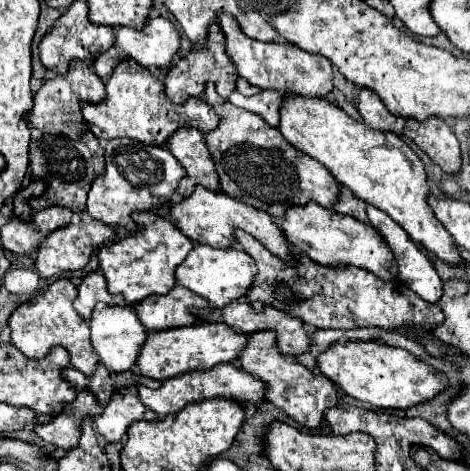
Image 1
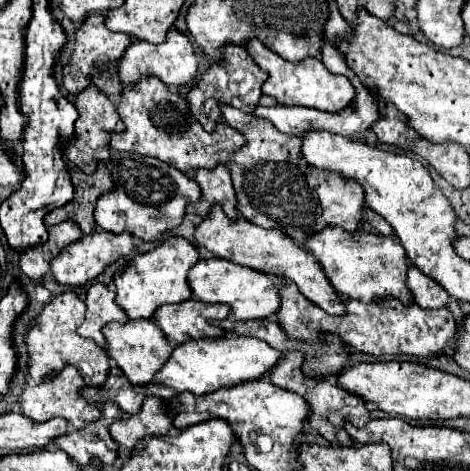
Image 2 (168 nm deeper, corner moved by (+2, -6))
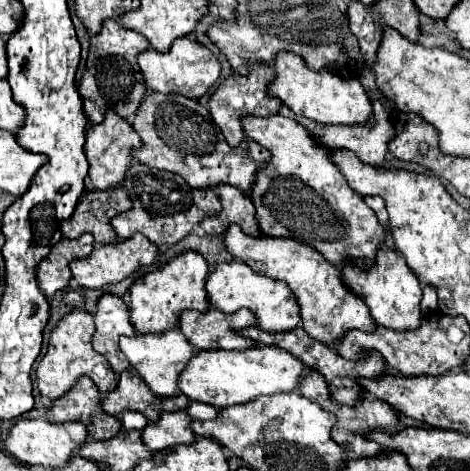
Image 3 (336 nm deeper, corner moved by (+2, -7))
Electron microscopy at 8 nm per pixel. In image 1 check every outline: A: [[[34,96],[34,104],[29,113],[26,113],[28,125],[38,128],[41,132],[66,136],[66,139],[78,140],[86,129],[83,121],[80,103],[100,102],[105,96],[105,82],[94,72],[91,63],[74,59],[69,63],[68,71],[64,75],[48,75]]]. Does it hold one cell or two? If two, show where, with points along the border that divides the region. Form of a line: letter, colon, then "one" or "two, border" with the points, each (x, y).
A: one

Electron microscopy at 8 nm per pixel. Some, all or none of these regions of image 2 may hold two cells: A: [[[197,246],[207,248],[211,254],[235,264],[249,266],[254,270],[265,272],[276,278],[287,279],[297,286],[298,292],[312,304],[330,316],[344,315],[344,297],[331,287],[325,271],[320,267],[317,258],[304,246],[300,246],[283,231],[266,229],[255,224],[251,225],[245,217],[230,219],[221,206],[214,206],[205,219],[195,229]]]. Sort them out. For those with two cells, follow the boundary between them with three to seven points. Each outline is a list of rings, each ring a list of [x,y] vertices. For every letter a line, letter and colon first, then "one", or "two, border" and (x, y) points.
A: one

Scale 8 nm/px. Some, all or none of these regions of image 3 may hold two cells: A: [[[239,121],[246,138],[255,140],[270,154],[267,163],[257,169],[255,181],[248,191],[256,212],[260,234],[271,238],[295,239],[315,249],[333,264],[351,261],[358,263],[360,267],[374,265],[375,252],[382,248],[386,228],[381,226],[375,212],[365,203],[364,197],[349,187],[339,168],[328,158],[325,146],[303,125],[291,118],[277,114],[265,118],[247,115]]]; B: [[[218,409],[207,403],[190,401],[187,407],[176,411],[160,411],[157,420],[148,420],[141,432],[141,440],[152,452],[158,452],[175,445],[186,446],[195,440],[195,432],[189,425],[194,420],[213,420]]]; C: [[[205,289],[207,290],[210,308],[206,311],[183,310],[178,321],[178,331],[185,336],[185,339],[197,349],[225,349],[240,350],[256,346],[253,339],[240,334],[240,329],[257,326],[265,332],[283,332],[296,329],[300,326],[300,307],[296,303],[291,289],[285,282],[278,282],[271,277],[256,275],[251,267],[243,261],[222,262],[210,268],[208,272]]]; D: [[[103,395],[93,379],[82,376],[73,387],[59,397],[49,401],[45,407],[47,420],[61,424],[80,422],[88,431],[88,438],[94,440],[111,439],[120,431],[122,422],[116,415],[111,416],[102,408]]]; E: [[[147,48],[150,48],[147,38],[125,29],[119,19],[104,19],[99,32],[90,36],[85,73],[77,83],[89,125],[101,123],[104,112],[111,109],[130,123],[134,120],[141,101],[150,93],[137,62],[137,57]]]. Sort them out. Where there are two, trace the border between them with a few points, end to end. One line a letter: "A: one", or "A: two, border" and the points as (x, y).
A: one
B: one
C: two, border (210, 308), (217, 308), (224, 312), (233, 312), (243, 307), (251, 312), (256, 325)
D: one
E: one

